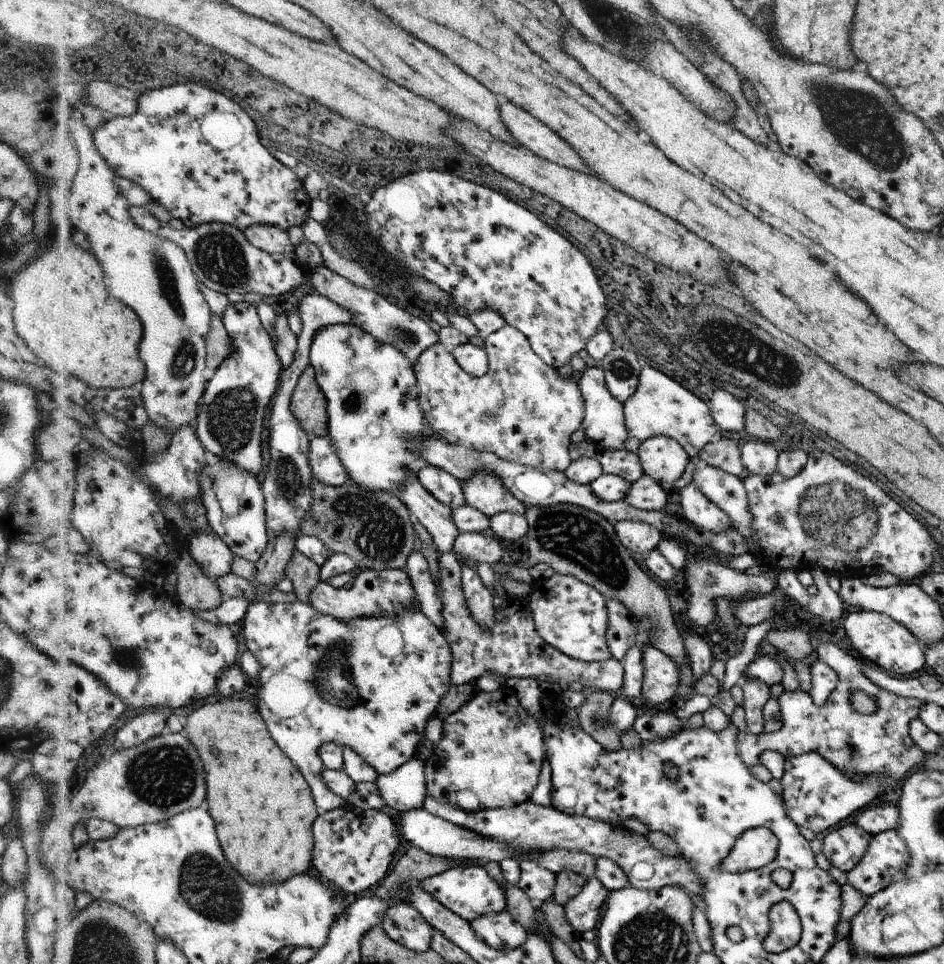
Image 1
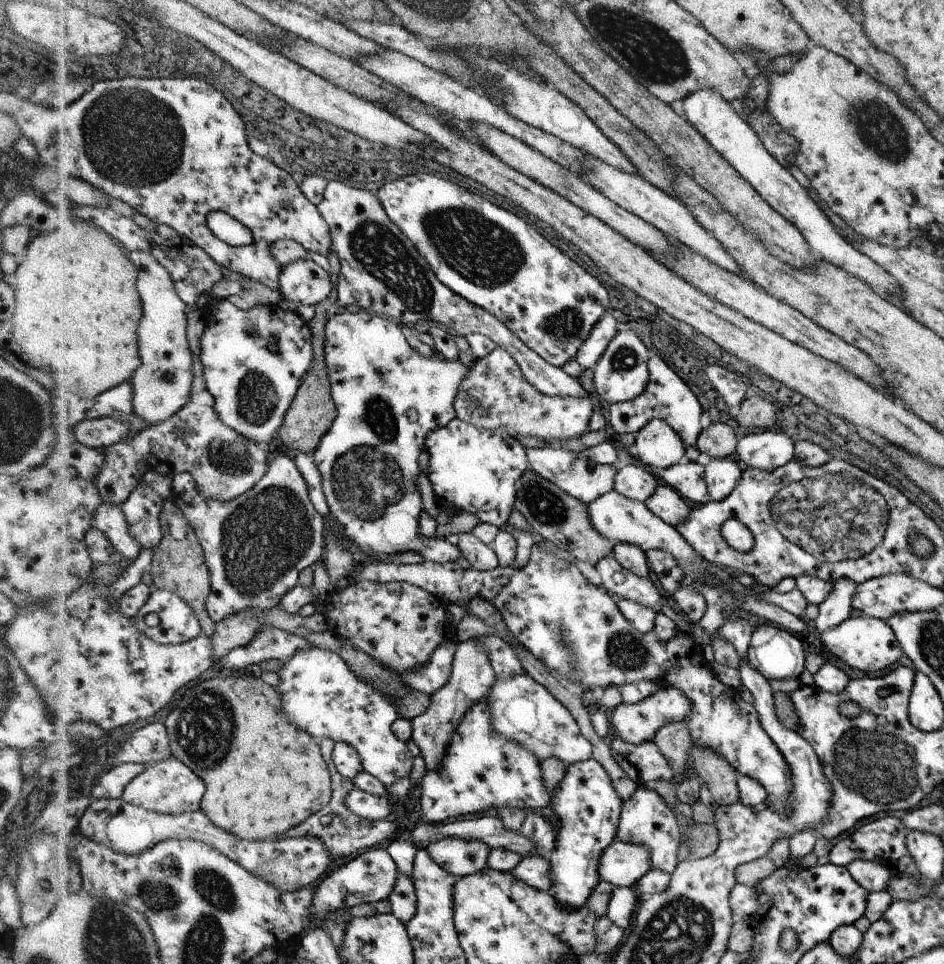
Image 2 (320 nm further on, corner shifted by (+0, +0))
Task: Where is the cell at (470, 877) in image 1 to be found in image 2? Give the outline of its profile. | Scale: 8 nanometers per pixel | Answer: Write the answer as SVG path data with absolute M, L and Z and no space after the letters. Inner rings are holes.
M540 855L523 857L515 867L513 875L539 891L551 892L553 880L550 874L551 858L545 859Z

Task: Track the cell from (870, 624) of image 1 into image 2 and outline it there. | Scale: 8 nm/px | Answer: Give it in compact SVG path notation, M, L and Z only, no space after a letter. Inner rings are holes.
M864 614L856 618L847 618L838 626L825 630L821 633L821 641L834 656L838 656L848 666L866 673L884 670L896 664L903 651L897 641L896 633L892 626L888 626L888 622Z

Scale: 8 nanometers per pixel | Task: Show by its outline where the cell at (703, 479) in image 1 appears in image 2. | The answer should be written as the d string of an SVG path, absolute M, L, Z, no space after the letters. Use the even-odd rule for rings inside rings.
M712 457L705 466L705 481L714 501L725 499L736 488L743 471L730 458Z

